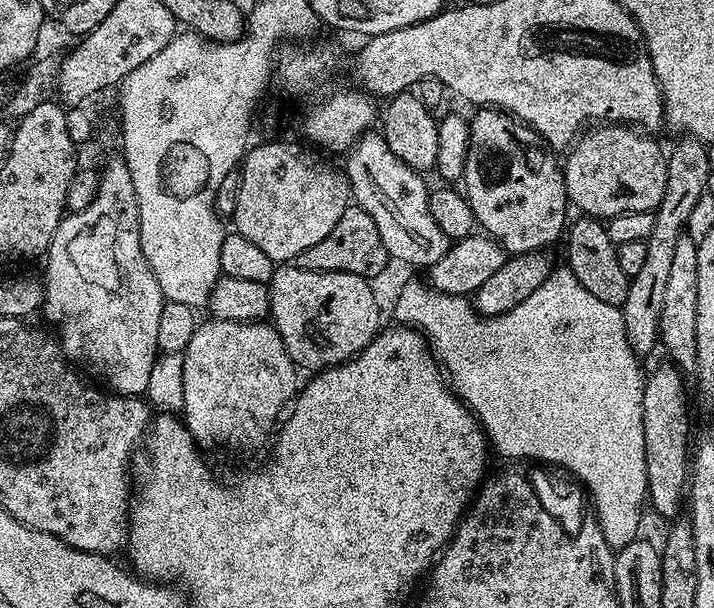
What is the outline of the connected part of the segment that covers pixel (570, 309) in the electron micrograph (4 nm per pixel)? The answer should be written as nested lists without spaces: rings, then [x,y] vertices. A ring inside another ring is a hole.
[[[560,266],[551,272],[546,278],[546,282],[542,282],[542,286],[538,286],[538,290],[534,290],[534,294],[530,294],[530,298],[526,298],[526,302],[518,302],[518,306],[514,306],[514,310],[506,310],[500,316],[482,316],[476,311],[473,301],[469,297],[439,292],[438,289],[432,287],[431,283],[424,281],[423,284],[420,280],[408,280],[401,286],[392,312],[396,315],[395,323],[397,325],[423,332],[425,340],[434,349],[434,354],[450,381],[452,391],[467,404],[469,410],[480,421],[480,427],[484,429],[484,435],[487,436],[489,445],[495,451],[497,448],[502,455],[513,456],[516,459],[513,461],[516,462],[538,460],[534,462],[564,468],[572,473],[586,489],[591,503],[596,503],[596,516],[600,519],[597,520],[598,527],[613,550],[625,548],[631,540],[635,540],[641,535],[640,515],[643,514],[644,508],[646,512],[646,501],[648,500],[646,446],[644,445],[644,423],[642,422],[646,372],[645,369],[640,369],[641,361],[626,338],[624,313],[617,305],[594,298],[594,294],[590,294],[590,290],[586,290],[586,286],[582,286],[582,282],[578,282],[578,278],[574,278],[574,274],[567,266]]]

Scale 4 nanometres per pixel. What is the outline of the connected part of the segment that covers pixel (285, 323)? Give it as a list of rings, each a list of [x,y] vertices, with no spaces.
[[[288,262],[273,271],[268,281],[270,294],[270,323],[282,338],[293,364],[301,369],[323,370],[357,356],[381,331],[380,304],[369,281],[358,274],[345,272],[315,272],[302,270],[295,263]]]

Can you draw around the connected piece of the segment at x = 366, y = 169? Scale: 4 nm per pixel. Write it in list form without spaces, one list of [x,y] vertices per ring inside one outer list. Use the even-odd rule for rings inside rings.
[[[367,132],[359,138],[347,151],[345,155],[346,166],[344,172],[348,178],[349,189],[355,203],[370,214],[378,232],[382,237],[389,259],[400,261],[410,266],[420,266],[424,269],[430,268],[434,262],[446,254],[452,241],[449,236],[442,233],[437,222],[431,217],[429,208],[429,185],[426,186],[425,177],[413,168],[406,166],[396,154],[394,154],[383,138],[381,133]]]

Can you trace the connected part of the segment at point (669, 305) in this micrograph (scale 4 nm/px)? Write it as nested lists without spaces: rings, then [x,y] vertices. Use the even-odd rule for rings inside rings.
[[[688,234],[680,236],[678,246],[674,249],[674,259],[666,282],[659,338],[662,348],[664,344],[665,350],[668,351],[667,359],[685,374],[696,371],[694,342],[698,326],[698,250],[697,241],[691,240],[690,236]]]

